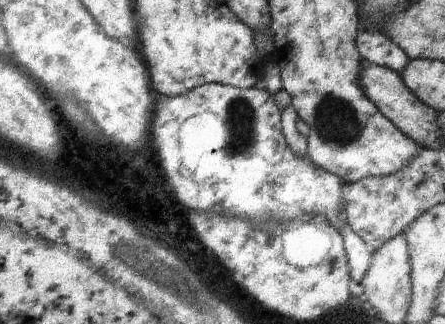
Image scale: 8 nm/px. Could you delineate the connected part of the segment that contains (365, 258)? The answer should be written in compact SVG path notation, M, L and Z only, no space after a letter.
M349 224L340 233L348 257L352 279L361 283L372 262L374 249L369 247L352 229Z

